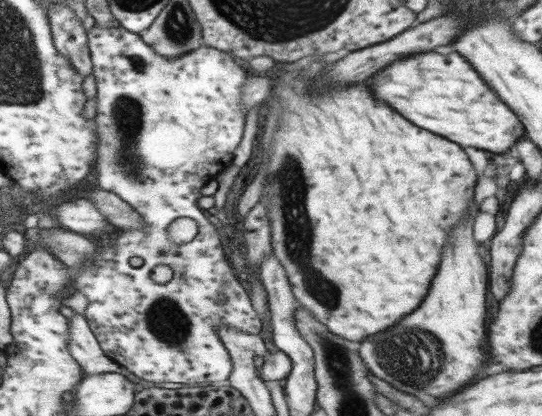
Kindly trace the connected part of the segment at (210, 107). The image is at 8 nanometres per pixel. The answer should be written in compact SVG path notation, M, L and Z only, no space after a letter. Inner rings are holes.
M94 25L89 29L89 38L99 83L96 117L100 119L98 123L102 129L102 161L98 161L100 185L132 203L143 215L147 227L118 229L112 237L104 239L106 247L100 249L96 263L80 269L78 289L90 299L86 316L106 353L126 367L134 378L154 383L172 381L172 385L228 383L235 363L222 341L219 327L228 324L259 334L264 330L264 323L254 305L249 285L239 279L231 260L226 259L218 225L206 217L200 201L202 189L233 165L234 153L246 135L247 111L242 99L248 71L240 67L240 60L232 52L224 52L216 46L204 45L198 51L170 61L155 51L141 34L123 26ZM180 217L200 221L202 229L190 243L177 244L168 233L172 223ZM168 257L175 276L167 284L160 285L150 277L158 265L168 265ZM134 259L144 261L144 265L136 269L150 271L130 271Z

